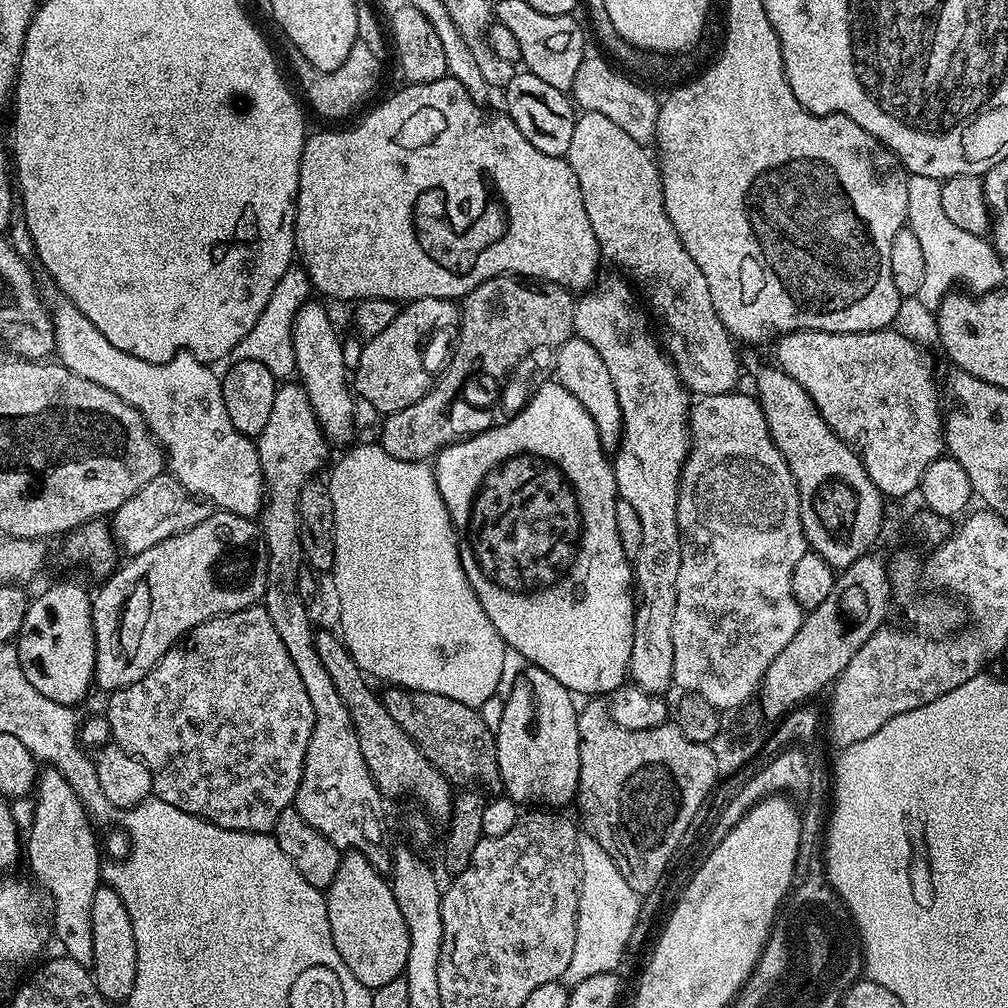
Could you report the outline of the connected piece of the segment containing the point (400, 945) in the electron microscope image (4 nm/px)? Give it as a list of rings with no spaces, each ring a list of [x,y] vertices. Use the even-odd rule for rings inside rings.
[[[348,850],[341,855],[338,874],[326,889],[326,899],[330,934],[350,974],[369,990],[401,979],[406,958],[410,958],[410,930],[406,930],[391,883],[361,852]]]

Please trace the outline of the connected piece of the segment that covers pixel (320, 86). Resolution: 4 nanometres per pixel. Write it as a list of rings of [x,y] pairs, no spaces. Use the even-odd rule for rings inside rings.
[[[359,42],[350,46],[350,54],[346,54],[346,62],[342,62],[338,70],[329,72],[318,70],[301,52],[293,51],[291,55],[292,68],[300,79],[300,88],[304,91],[303,99],[306,104],[308,99],[307,107],[309,109],[312,107],[318,115],[325,116],[328,120],[340,120],[343,116],[350,115],[371,94],[382,68],[382,61],[374,58],[370,49]]]

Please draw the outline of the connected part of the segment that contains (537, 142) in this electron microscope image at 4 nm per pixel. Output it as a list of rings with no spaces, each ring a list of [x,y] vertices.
[[[527,70],[517,71],[507,84],[508,89],[504,92],[504,100],[508,103],[506,115],[512,119],[514,126],[518,126],[518,130],[522,130],[526,142],[542,150],[542,154],[567,157],[578,115],[573,101]]]

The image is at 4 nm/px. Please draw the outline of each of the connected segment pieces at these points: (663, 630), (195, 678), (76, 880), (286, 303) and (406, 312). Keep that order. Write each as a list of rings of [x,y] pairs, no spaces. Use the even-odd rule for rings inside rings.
[[[597,279],[594,287],[575,301],[572,331],[598,350],[610,370],[623,424],[623,436],[614,452],[616,491],[619,499],[638,510],[642,521],[642,550],[634,558],[638,603],[628,663],[630,680],[642,690],[664,694],[673,687],[674,606],[678,598],[678,566],[682,562],[678,494],[690,443],[690,393],[664,351],[633,285],[627,279],[619,279]]]
[[[253,606],[246,610],[231,612],[225,616],[210,618],[202,626],[190,630],[180,637],[166,654],[138,682],[111,693],[108,699],[106,719],[111,743],[144,763],[152,775],[152,796],[162,802],[170,802],[170,806],[178,806],[178,810],[186,810],[186,814],[200,816],[230,830],[239,832],[271,833],[278,822],[278,814],[282,810],[293,807],[296,791],[302,778],[302,766],[306,758],[306,746],[310,746],[310,734],[314,730],[314,706],[310,706],[310,697],[306,695],[306,686],[302,686],[302,678],[298,678],[298,670],[282,638],[278,638],[278,630],[274,630],[274,622],[270,622],[270,614],[262,606]]]
[[[48,766],[39,773],[34,789],[34,807],[30,812],[30,823],[26,831],[26,864],[32,867],[32,872],[36,875],[36,880],[42,887],[48,891],[52,898],[52,928],[56,931],[56,936],[60,939],[63,955],[69,956],[74,962],[88,966],[91,965],[94,958],[94,937],[90,935],[90,905],[94,903],[94,890],[101,887],[102,884],[102,868],[100,872],[100,852],[102,856],[102,848],[96,845],[96,832],[94,829],[94,821],[87,808],[82,806],[82,802],[78,798],[78,794],[74,794],[74,786],[70,786],[70,782],[66,782],[66,778],[62,778],[62,774],[57,768]]]
[[[293,266],[278,278],[278,286],[274,286],[274,294],[270,294],[270,302],[266,302],[266,310],[258,314],[258,322],[250,329],[250,334],[234,346],[231,354],[232,360],[257,360],[270,370],[278,378],[288,378],[296,372],[296,359],[294,358],[294,342],[292,341],[292,327],[294,326],[294,314],[309,299],[308,292],[313,291],[312,282],[303,267]]]
[[[422,298],[421,300],[407,301],[397,311],[394,322],[382,330],[382,334],[374,334],[374,338],[364,340],[360,349],[360,361],[354,369],[354,388],[360,396],[372,408],[377,408],[380,414],[397,412],[406,406],[416,404],[418,398],[422,398],[430,387],[430,375],[428,368],[424,365],[424,352],[420,347],[424,344],[424,339],[431,332],[436,332],[439,328],[448,328],[457,323],[460,319],[460,308],[453,301],[442,298]]]

